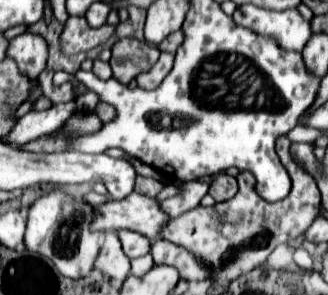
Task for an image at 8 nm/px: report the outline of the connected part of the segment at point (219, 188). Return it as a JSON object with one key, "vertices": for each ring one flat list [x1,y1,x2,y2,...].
{"vertices":[[218,174,210,184,210,196,216,202,226,202,226,200,234,198,236,192,238,192,238,182,236,182,236,178,232,178,228,174]]}

